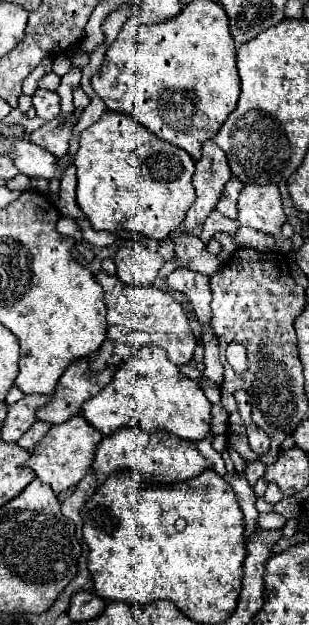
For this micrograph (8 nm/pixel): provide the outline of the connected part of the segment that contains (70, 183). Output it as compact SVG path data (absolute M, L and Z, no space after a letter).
M69 164L63 178L61 178L61 192L59 192L59 200L57 200L57 210L63 214L63 216L69 216L69 218L81 218L83 212L81 208L77 206L76 202L76 187L77 176L75 165Z

